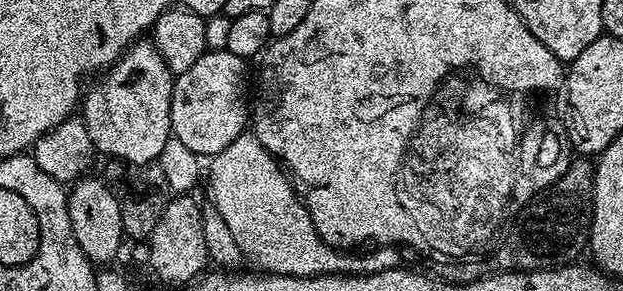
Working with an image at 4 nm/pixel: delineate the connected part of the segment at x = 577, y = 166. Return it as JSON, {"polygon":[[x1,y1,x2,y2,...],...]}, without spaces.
{"polygon":[[573,159,565,172,559,175,547,191,536,194,517,218,508,227,503,241,496,246,497,269,502,273,533,273,536,269,556,269,576,262,582,252,586,252,589,243,589,228,593,222,593,170,594,162,589,159]]}

